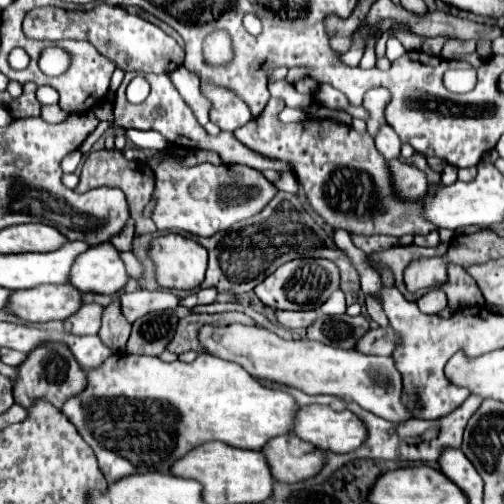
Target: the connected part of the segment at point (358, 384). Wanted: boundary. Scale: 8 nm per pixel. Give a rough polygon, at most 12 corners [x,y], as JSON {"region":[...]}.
{"region":[[206,325],[210,355],[308,395],[408,419],[392,357]]}

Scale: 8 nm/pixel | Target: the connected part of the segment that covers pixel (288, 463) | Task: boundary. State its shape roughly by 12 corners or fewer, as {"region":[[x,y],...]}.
{"region":[[296,435],[274,437],[262,449],[276,481],[318,475],[326,455]]}

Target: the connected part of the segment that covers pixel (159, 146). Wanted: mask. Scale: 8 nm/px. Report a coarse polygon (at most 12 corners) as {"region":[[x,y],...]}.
{"region":[[126,129],[126,139],[146,151],[162,151],[168,141],[158,131]]}

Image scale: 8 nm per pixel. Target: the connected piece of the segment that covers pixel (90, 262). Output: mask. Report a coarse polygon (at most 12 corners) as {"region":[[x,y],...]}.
{"region":[[112,243],[74,261],[70,283],[82,293],[120,293],[126,265]]}

